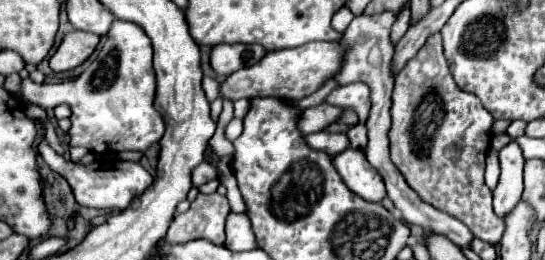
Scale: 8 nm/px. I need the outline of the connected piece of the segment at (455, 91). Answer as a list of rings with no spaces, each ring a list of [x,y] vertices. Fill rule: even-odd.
[[[440,32],[428,36],[428,42],[404,66],[404,70],[396,76],[394,82],[392,128],[390,128],[392,162],[402,172],[408,186],[424,202],[464,222],[476,238],[486,240],[490,244],[498,244],[504,234],[504,220],[496,216],[492,208],[492,190],[484,184],[484,160],[490,146],[492,122],[494,122],[492,114],[482,106],[476,94],[468,94],[466,90],[460,90],[458,84],[454,82],[444,58]]]

